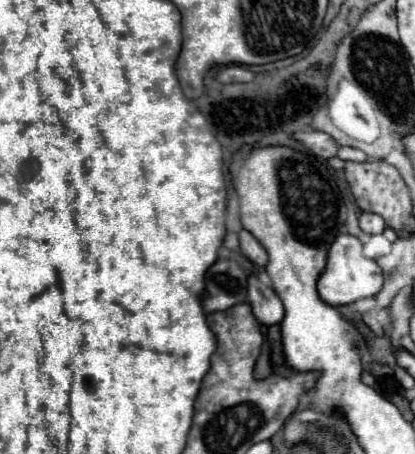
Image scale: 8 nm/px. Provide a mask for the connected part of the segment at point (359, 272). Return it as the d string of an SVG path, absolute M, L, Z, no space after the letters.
M346 223L342 225L340 233L347 235L338 235L336 241L332 243L332 247L328 251L326 271L322 273L322 277L318 281L320 297L332 307L350 305L350 303L354 303L358 299L364 299L364 297L374 297L382 289L382 281L384 281L378 261L386 257L392 247L392 242L383 239L382 234L368 236L366 243L360 243L358 237L352 237L354 235L350 235L346 231Z

